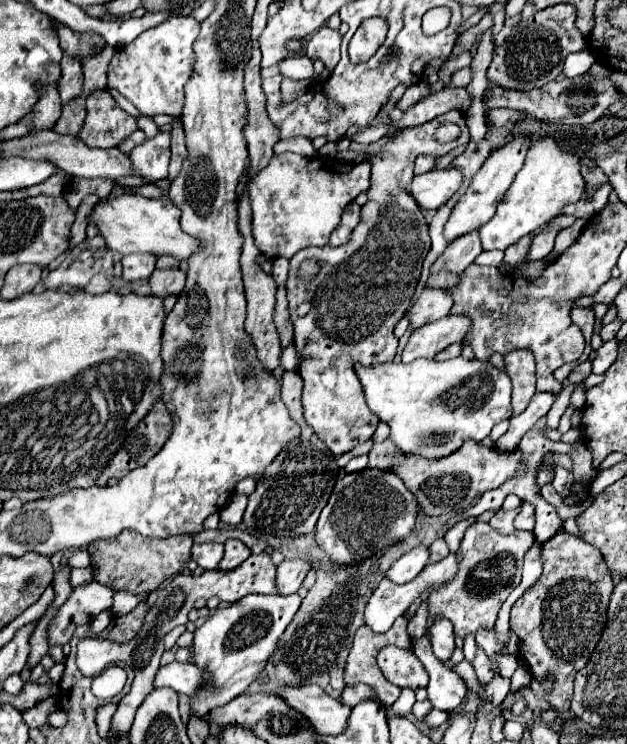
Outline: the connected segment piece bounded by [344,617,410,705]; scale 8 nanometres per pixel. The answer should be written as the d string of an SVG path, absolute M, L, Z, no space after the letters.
M398 617L394 621L394 625L386 631L386 633L374 633L368 625L362 625L356 635L354 635L354 643L352 643L352 649L350 649L350 655L348 655L348 663L346 663L346 671L344 671L344 681L346 685L356 685L356 683L366 683L370 685L374 691L376 691L376 699L382 703L382 705L392 705L398 695L400 695L400 687L392 685L390 681L384 679L384 675L380 673L378 665L376 665L376 653L384 647L384 645L398 645L398 647L408 647L410 643L410 637L406 633L406 617Z

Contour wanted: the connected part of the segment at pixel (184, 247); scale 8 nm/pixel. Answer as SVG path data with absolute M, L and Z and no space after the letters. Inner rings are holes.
M110 195L104 201L98 201L88 215L88 223L98 227L98 233L106 239L106 245L112 251L122 255L148 251L160 255L174 255L186 259L196 251L198 241L180 229L180 209L170 201L168 195L160 199L146 199L142 195Z

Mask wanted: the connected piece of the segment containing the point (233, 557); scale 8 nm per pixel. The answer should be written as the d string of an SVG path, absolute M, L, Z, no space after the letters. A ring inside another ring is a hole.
M228 539L224 543L224 547L226 547L226 551L224 551L224 557L218 565L218 569L222 569L222 571L236 569L240 563L244 563L244 559L250 557L250 549L240 539Z

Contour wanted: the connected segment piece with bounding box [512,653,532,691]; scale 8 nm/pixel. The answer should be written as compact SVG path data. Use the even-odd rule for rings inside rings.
M516 653L516 657L518 657L518 669L516 669L514 677L512 677L512 691L518 691L520 687L528 685L528 681L532 679L530 669L528 669L528 667L522 663L522 659L520 659L520 655L518 655L518 653Z

